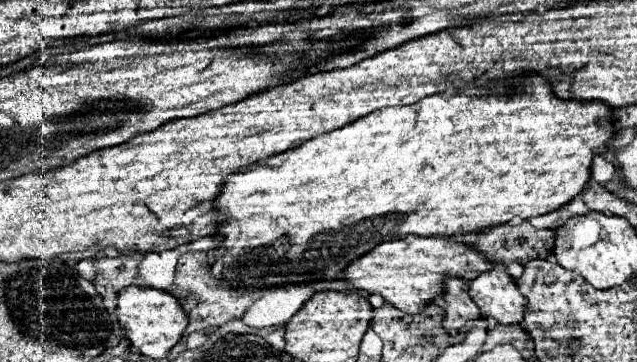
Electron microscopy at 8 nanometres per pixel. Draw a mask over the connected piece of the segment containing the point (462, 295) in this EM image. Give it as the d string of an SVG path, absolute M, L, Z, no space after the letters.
M460 277L444 279L444 291L440 297L446 303L444 307L446 317L442 321L442 327L446 331L460 331L468 319L480 317L476 303L468 295L468 283L464 279Z

